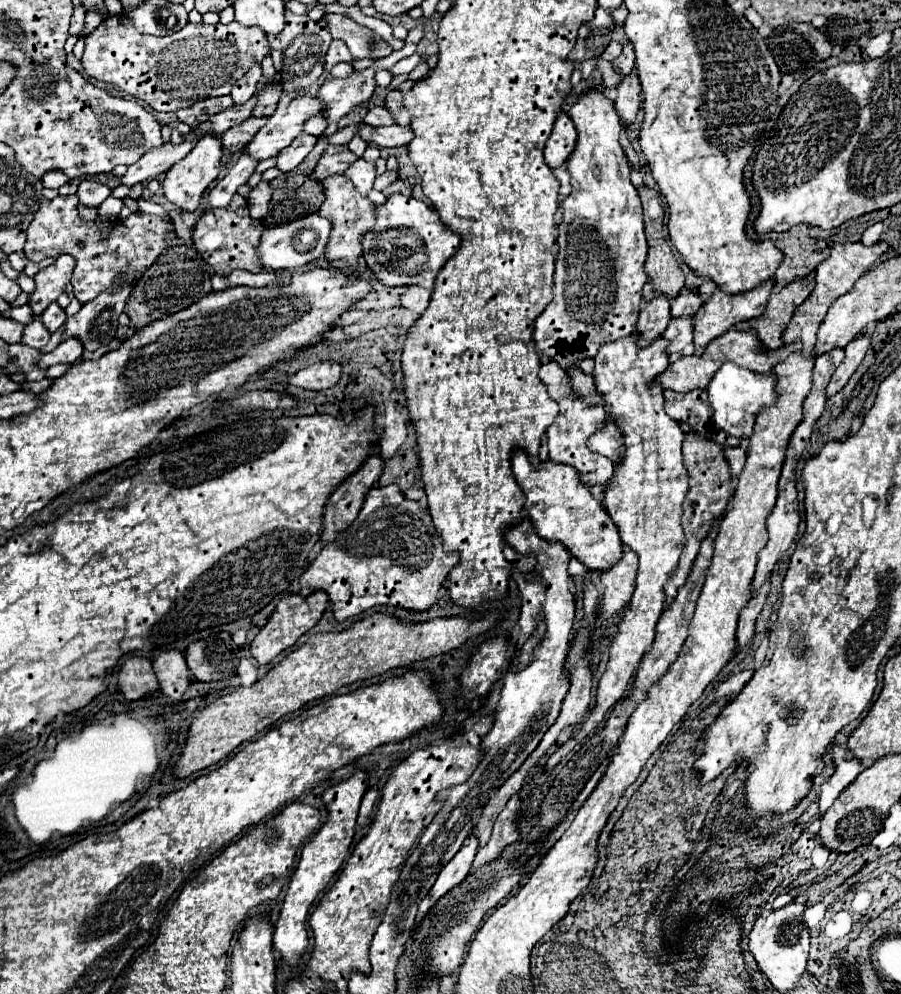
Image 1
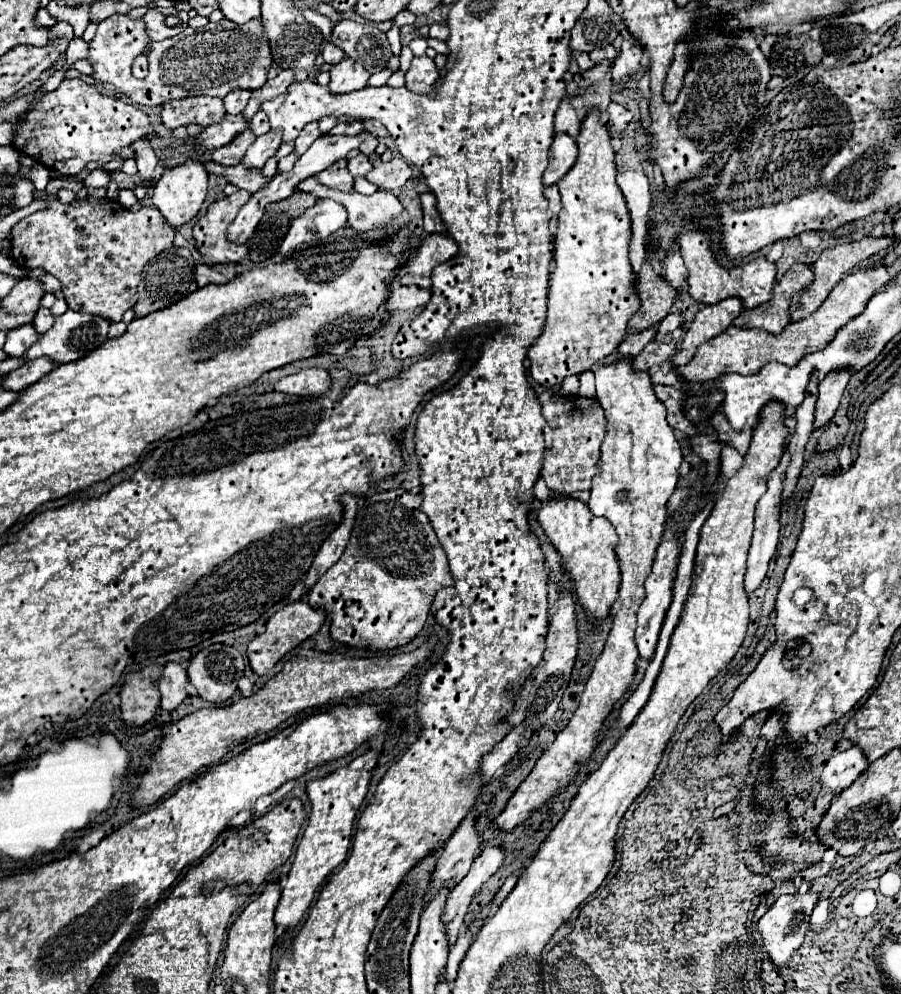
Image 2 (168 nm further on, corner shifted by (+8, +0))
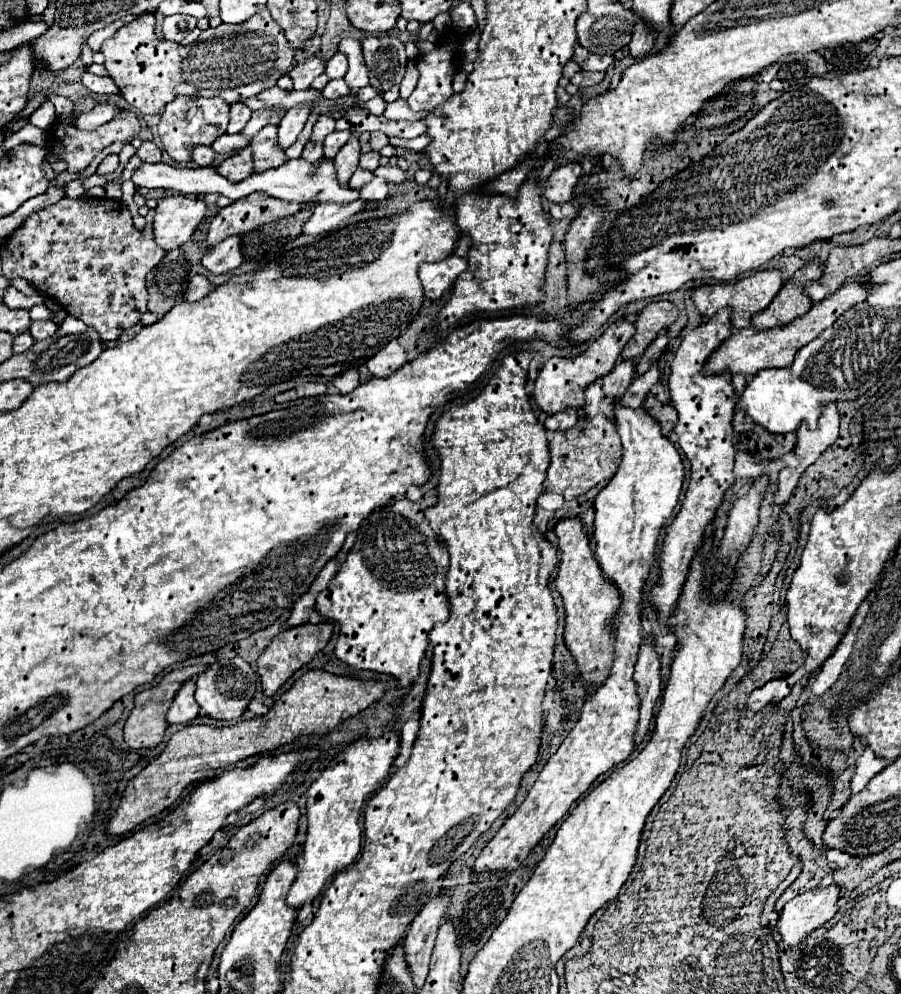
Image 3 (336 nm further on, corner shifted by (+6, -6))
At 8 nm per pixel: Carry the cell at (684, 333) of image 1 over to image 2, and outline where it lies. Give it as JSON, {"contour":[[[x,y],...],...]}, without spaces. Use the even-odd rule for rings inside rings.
{"contour":[[[651,341],[639,353],[639,357],[633,361],[633,371],[649,371],[651,365],[661,365],[671,355],[675,355],[675,345],[673,343],[657,343],[657,341]]]}

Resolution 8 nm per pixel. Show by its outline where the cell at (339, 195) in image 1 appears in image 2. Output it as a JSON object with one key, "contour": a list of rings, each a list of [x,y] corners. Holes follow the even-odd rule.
{"contour":[[[339,159],[331,167],[327,167],[323,173],[315,175],[323,185],[341,189],[341,191],[353,191],[353,177],[347,171],[347,159]]]}

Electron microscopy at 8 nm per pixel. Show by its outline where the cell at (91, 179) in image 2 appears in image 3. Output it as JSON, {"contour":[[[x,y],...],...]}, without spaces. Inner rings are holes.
{"contour":[[[107,155],[101,165],[97,167],[97,175],[109,175],[119,167],[119,157],[117,155]]]}

